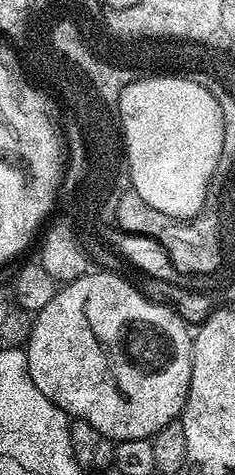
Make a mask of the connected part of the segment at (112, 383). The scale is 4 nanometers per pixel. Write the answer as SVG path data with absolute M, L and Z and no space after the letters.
M110 270L98 271L88 271L87 275L72 280L70 284L62 285L56 291L53 302L49 302L49 306L45 306L34 317L31 336L25 345L29 374L33 378L33 386L37 386L37 390L41 390L41 394L45 394L45 398L49 398L49 402L56 404L59 409L67 413L68 417L89 422L89 426L97 426L97 430L101 430L101 434L105 434L110 440L116 442L132 440L133 438L150 440L157 434L157 430L161 430L161 426L169 426L169 422L179 420L182 417L191 381L193 332L187 321L181 319L173 309L145 298L139 293L139 289L134 288L122 274Z

